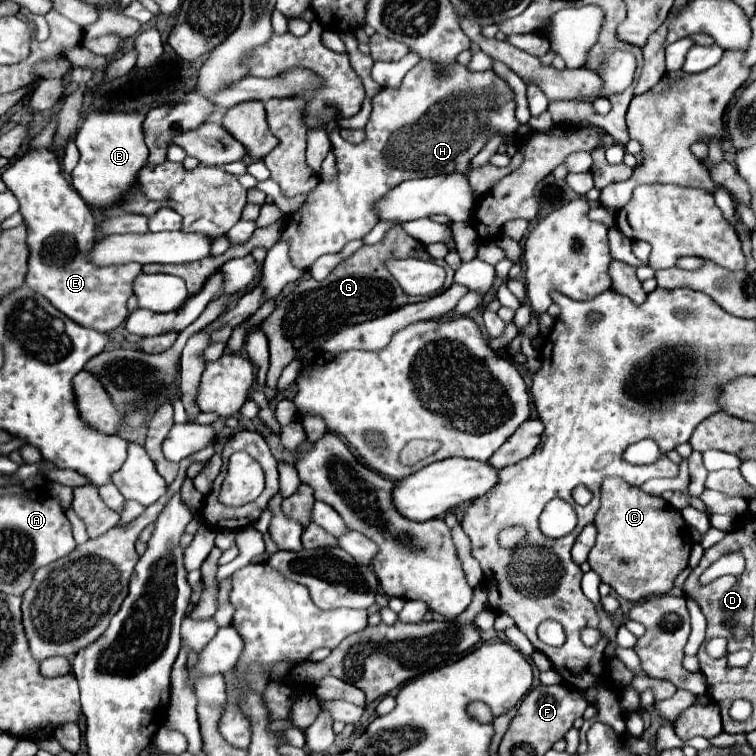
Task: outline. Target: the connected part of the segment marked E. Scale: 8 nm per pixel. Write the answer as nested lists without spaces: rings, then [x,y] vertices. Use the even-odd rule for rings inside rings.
[[[27,148],[27,152],[19,156],[1,174],[1,178],[7,184],[7,188],[15,194],[15,198],[19,200],[19,206],[21,206],[19,212],[23,214],[25,224],[27,224],[27,244],[31,248],[27,286],[33,292],[39,292],[41,296],[45,296],[59,312],[63,312],[67,318],[75,320],[81,326],[89,326],[99,332],[111,332],[121,322],[125,322],[125,318],[129,316],[125,302],[133,294],[133,280],[143,272],[143,266],[137,262],[131,262],[125,266],[99,268],[85,258],[85,254],[93,248],[97,224],[85,200],[75,192],[75,188],[63,176],[57,154],[51,152],[49,148]]]

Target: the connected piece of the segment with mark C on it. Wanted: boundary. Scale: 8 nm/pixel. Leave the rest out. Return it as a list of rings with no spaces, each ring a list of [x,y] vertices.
[[[607,478],[601,486],[601,508],[595,526],[599,534],[589,552],[591,570],[629,602],[669,592],[677,574],[687,568],[691,554],[689,530],[683,516],[663,498],[649,496],[619,478]]]

